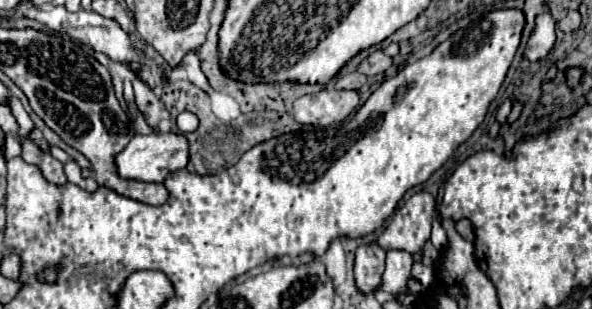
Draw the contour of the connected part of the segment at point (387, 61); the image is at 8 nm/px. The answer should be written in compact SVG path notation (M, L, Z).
M375 51L375 53L371 53L367 59L361 61L359 71L361 71L363 75L377 75L377 73L387 71L387 69L391 67L391 63L393 63L393 59L391 59L389 55L385 55L383 51Z

